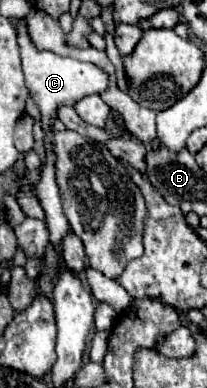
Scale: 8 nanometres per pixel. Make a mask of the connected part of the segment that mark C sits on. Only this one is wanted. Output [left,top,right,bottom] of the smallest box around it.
[17,20,107,126]

